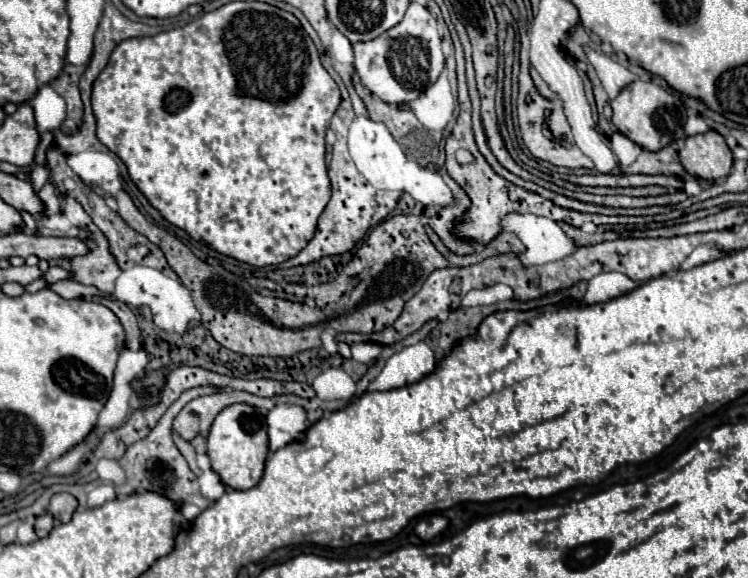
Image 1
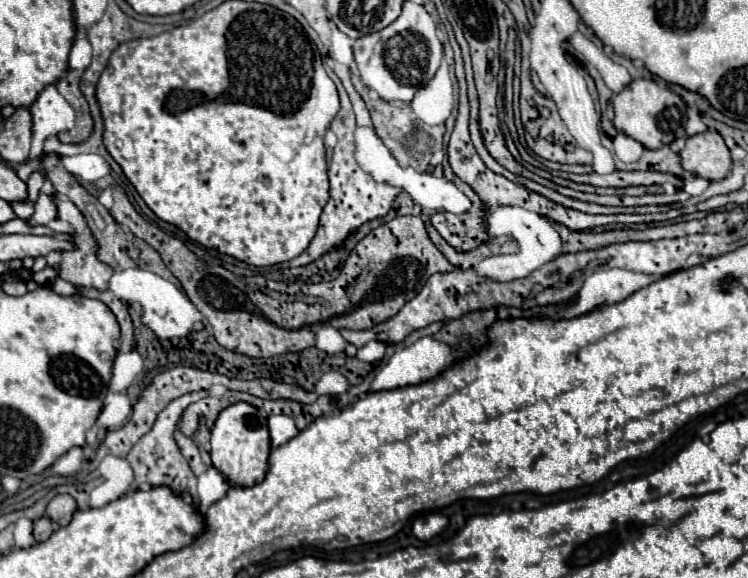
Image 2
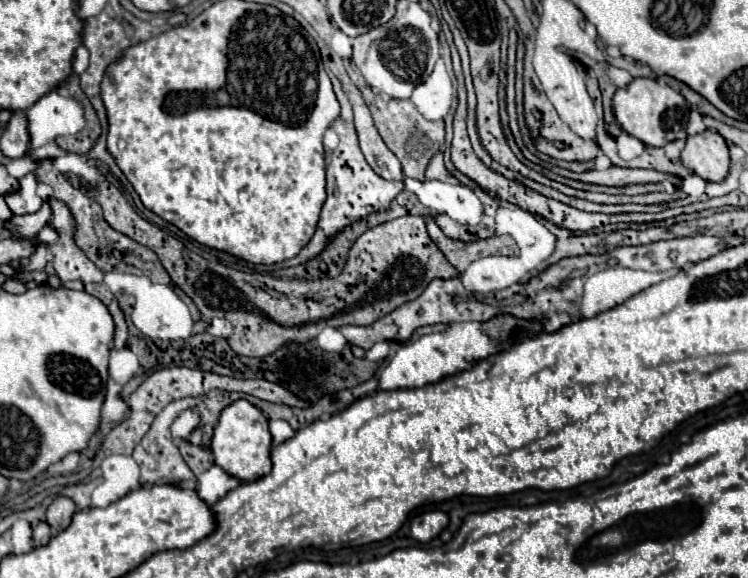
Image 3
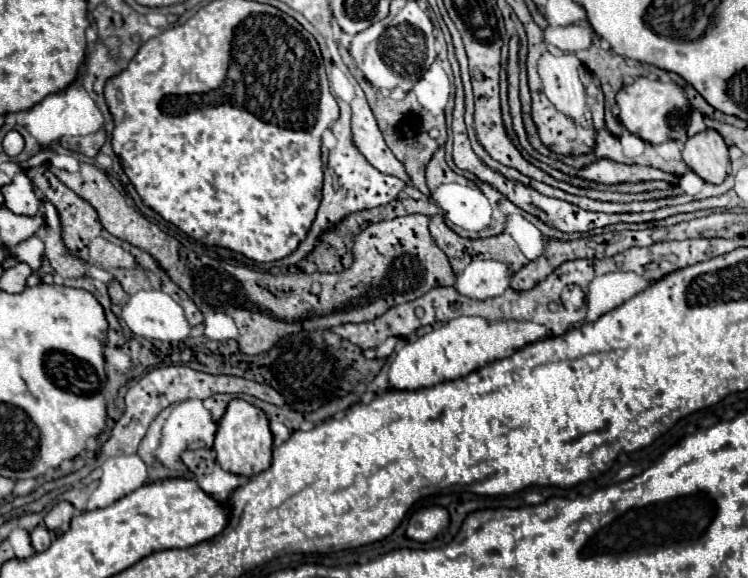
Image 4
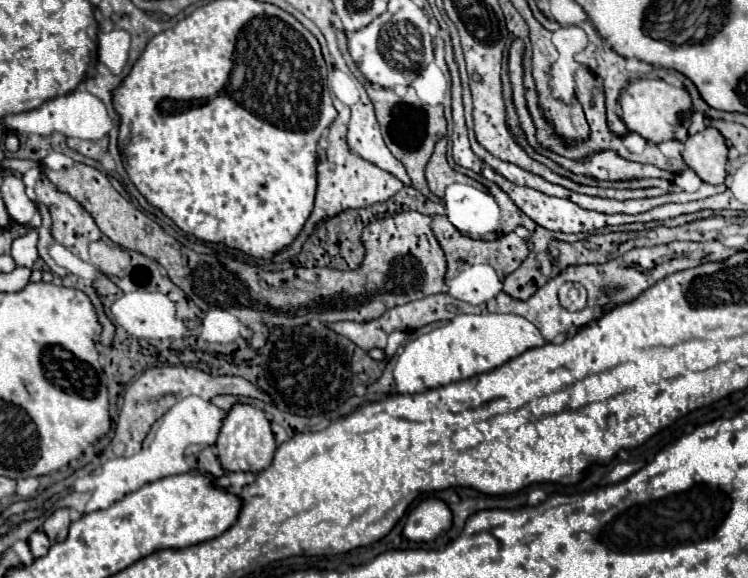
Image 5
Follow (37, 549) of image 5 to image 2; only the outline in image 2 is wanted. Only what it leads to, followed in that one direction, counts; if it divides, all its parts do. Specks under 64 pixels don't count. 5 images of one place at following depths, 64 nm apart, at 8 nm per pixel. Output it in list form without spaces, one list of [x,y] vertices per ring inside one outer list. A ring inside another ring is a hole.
[[[42,516],[42,518],[38,518],[36,522],[34,522],[34,536],[36,536],[36,540],[40,542],[40,540],[48,540],[48,536],[54,532],[54,524],[52,524],[52,520],[48,518],[48,516]]]

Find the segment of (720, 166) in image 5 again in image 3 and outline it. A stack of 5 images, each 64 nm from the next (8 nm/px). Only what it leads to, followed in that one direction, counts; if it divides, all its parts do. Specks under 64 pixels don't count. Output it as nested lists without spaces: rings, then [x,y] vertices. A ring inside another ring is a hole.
[[[712,130],[688,136],[680,158],[688,170],[708,182],[722,182],[730,170],[728,146],[724,138]]]

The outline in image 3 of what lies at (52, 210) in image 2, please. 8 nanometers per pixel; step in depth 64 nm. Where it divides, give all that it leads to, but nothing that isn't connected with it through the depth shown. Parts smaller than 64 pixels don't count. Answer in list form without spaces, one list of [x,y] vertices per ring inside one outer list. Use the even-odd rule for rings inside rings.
[[[44,200],[42,208],[34,214],[26,214],[26,216],[14,216],[12,220],[8,220],[8,228],[16,234],[16,236],[36,236],[52,218],[52,208],[50,204]]]

